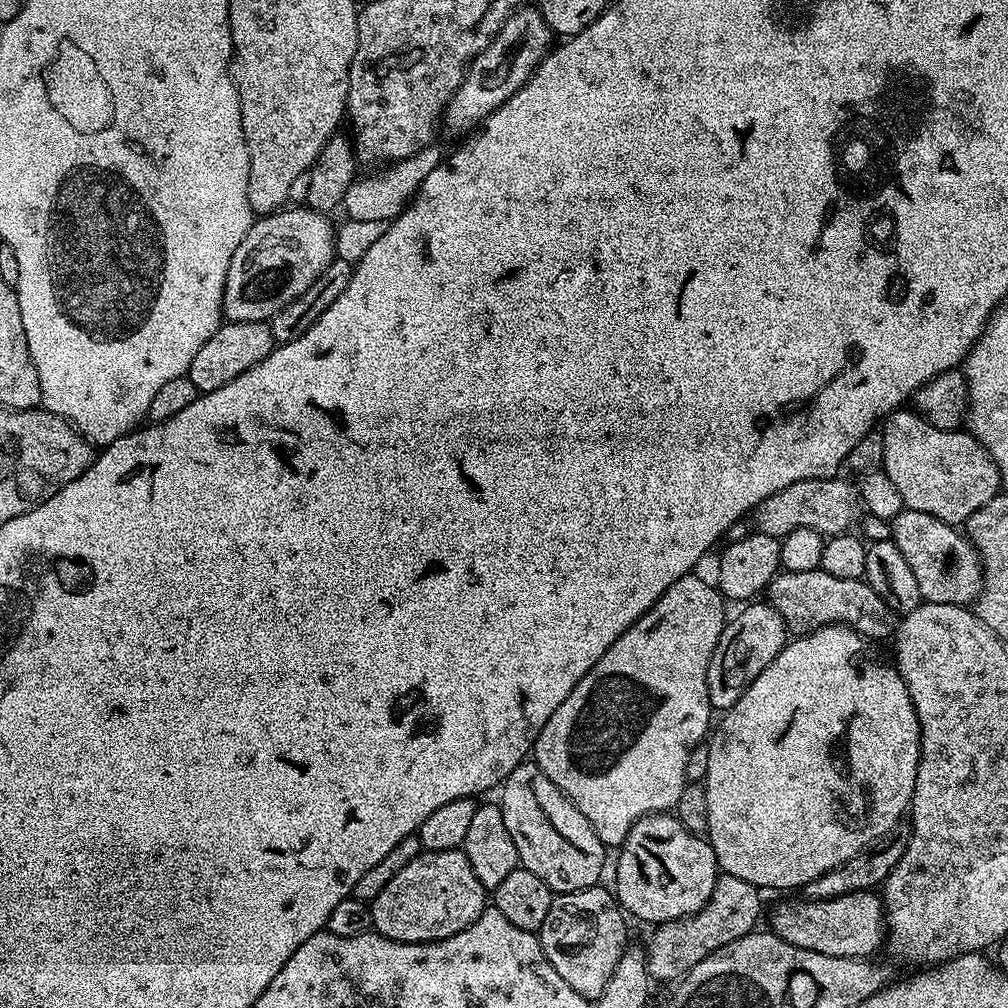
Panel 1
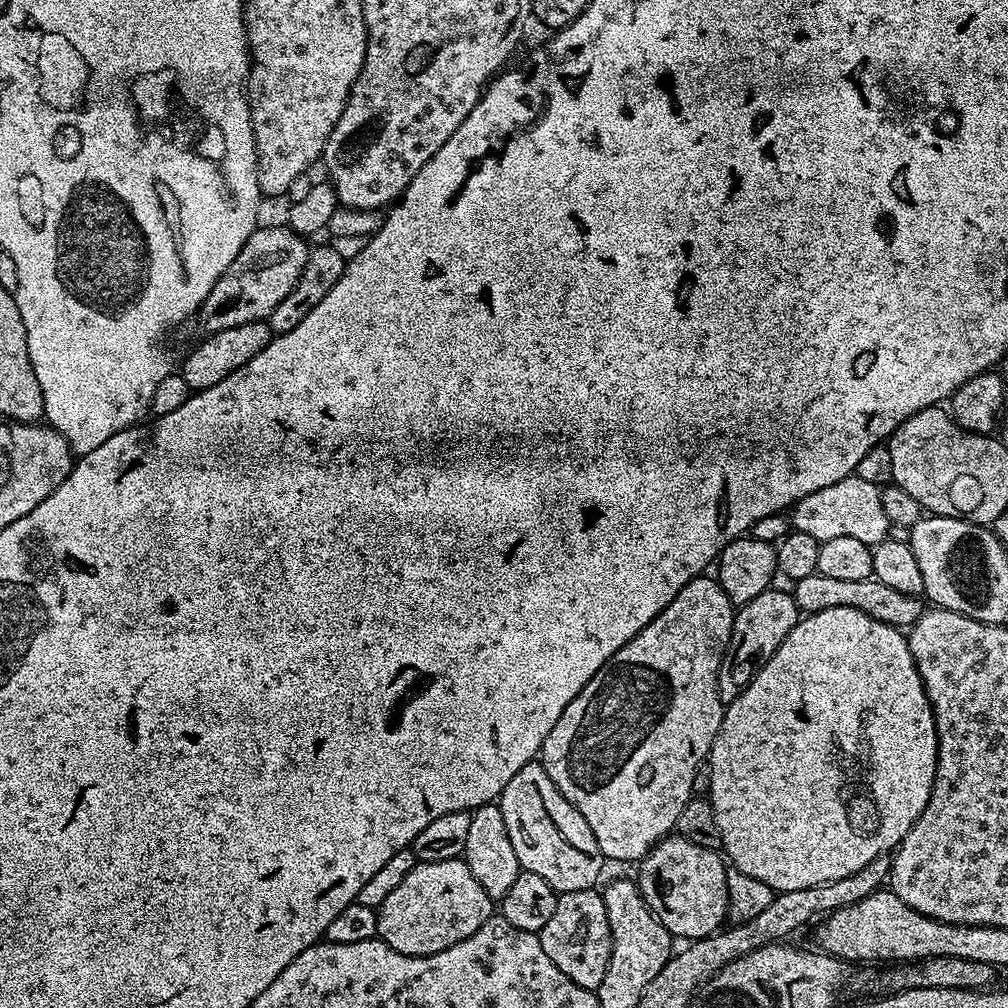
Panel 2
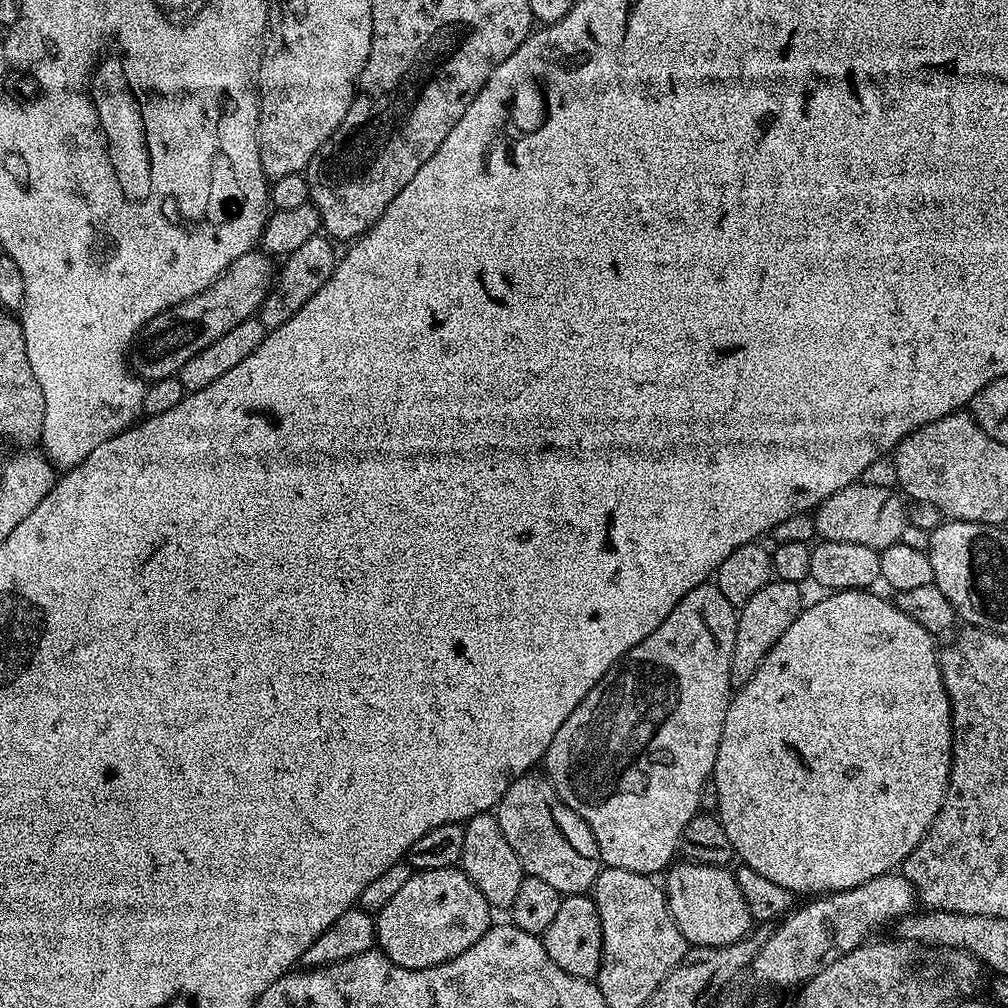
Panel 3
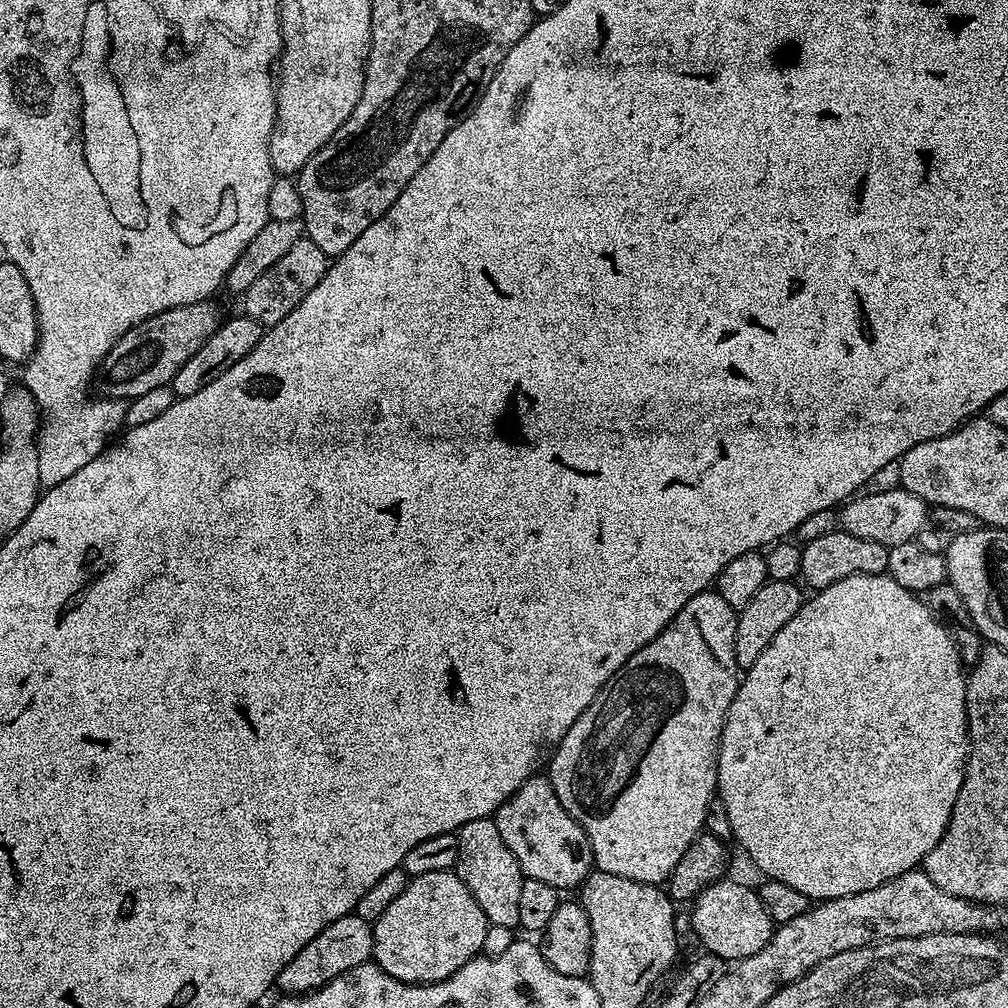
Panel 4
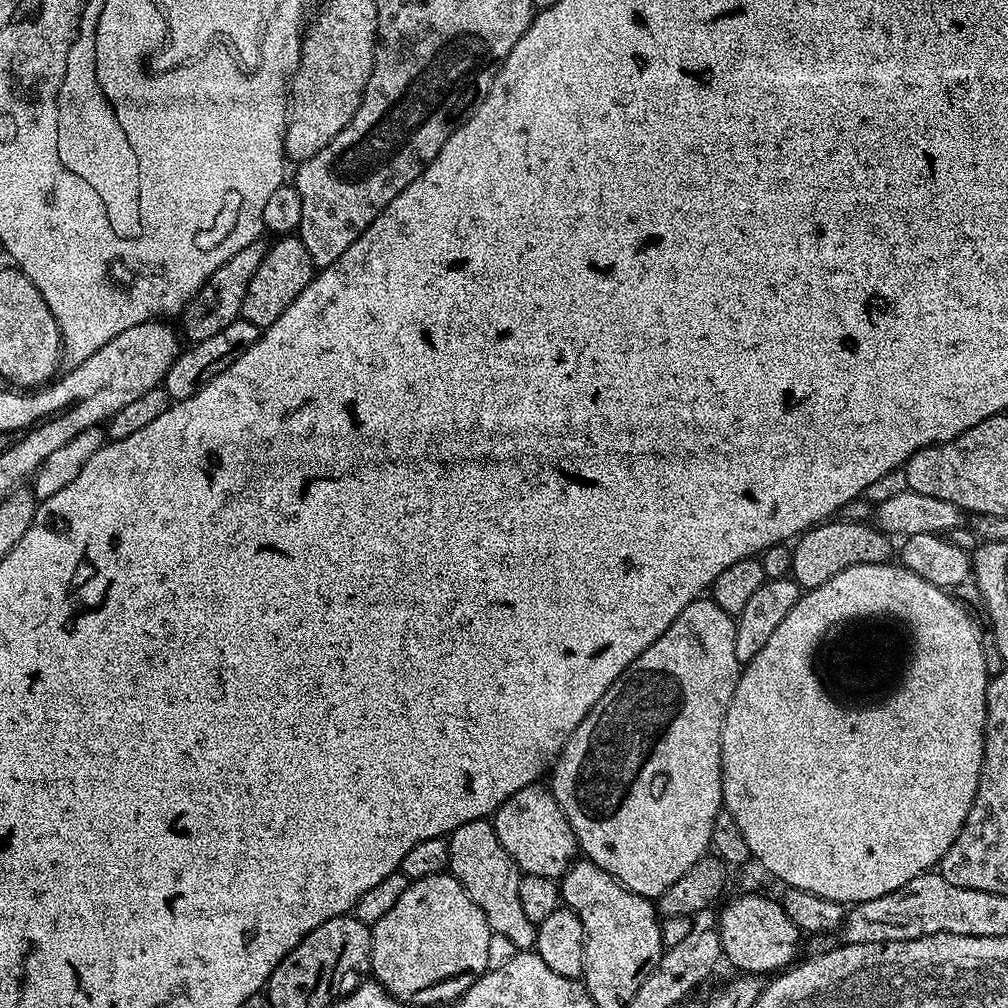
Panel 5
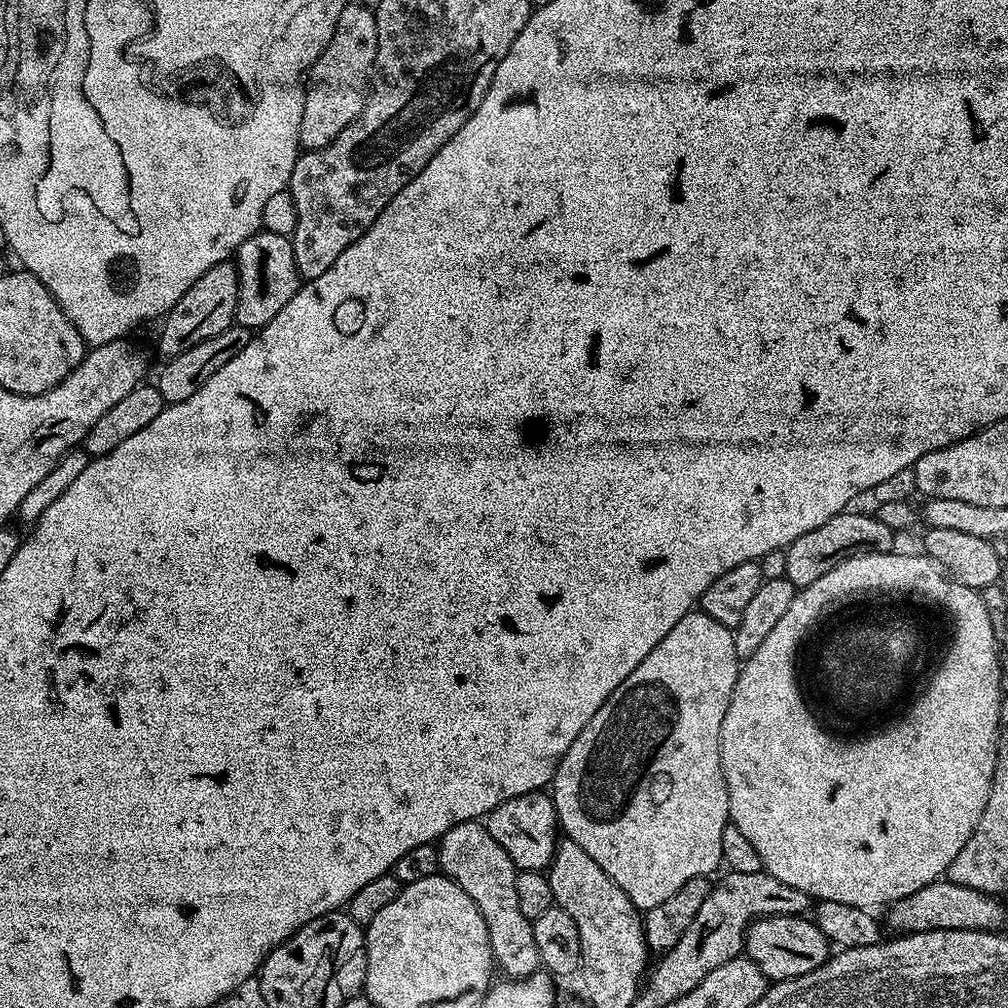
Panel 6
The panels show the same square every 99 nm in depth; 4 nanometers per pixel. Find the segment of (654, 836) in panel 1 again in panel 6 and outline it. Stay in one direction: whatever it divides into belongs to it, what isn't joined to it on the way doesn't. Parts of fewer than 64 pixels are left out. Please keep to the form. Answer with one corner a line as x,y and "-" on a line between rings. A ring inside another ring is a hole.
804,914
763,916
761,920
749,924
748,933
744,935
744,952
772,982
793,980
802,974
810,974
810,970
818,970
830,959
830,945
826,934
818,930
815,919

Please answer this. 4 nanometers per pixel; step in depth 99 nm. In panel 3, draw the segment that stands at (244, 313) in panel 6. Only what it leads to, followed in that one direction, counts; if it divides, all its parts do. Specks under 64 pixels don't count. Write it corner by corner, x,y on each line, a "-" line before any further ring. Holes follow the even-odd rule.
318,234
298,246
298,250
294,250
289,256
283,257
281,264
284,265
281,268
279,265
272,281
272,289
268,291
258,313
265,329
271,330
290,322
290,318
294,318
294,314
298,314
298,310
302,310
302,306
306,306
306,302
310,302
310,298
314,298
318,290
322,290
322,286
326,286
330,274
334,274
336,269
338,251
335,247
337,245
327,235

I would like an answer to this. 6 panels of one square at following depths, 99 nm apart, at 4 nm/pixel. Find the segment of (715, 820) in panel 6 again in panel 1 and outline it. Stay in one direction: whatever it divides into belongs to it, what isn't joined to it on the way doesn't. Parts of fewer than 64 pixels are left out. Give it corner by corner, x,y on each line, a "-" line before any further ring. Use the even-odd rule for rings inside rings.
689,574
678,578
678,582
674,582
674,586
670,586
670,590
666,590
666,594
662,594
662,598
654,602
650,611
642,614
638,622
634,622
620,635
618,642
614,642
614,646
610,646
610,650
606,650
606,654
598,658
598,662
589,670
586,678
582,678
582,682
578,682
578,686
570,690
566,702
562,702
562,706
558,706
558,710
550,714
546,726
542,726
532,746
531,755
534,757
535,764
542,770
542,774
546,774
546,778
550,778
550,782
554,782
558,790
562,790
564,797
580,811
582,818
586,818
586,822
594,826
594,834
598,834
598,838
606,846
623,844
630,830
644,816
664,814
675,809
686,783
686,762
690,760
692,751
705,743
710,725
713,723
714,709
706,686
706,674
710,670
710,658
714,654
714,646
718,646
718,638
726,623
726,615
724,616
726,601
715,583
707,584
702,577
696,575

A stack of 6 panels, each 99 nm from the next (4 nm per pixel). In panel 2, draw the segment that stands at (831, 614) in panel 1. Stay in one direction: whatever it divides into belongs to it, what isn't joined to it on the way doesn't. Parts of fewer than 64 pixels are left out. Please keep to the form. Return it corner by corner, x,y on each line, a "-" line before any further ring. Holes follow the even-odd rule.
819,574
807,576
795,581
794,595
796,604
804,614
826,610
830,606
854,606
858,610
870,614
870,618
874,618
878,622
886,622
901,630
907,630
912,627
914,622
918,622
922,611
921,597
898,594
898,590
890,590
890,586
886,586
886,582
875,578
854,582
851,578
826,578

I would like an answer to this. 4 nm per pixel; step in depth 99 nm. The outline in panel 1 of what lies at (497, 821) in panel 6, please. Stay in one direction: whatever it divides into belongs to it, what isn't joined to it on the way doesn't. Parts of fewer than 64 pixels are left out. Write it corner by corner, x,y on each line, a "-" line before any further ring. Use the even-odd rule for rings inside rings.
525,762
510,770
498,795
506,830
510,830
514,850
518,850
519,867
538,874
556,894
595,888
601,883
606,845
594,834
594,826
582,818
580,811
542,774
535,762

